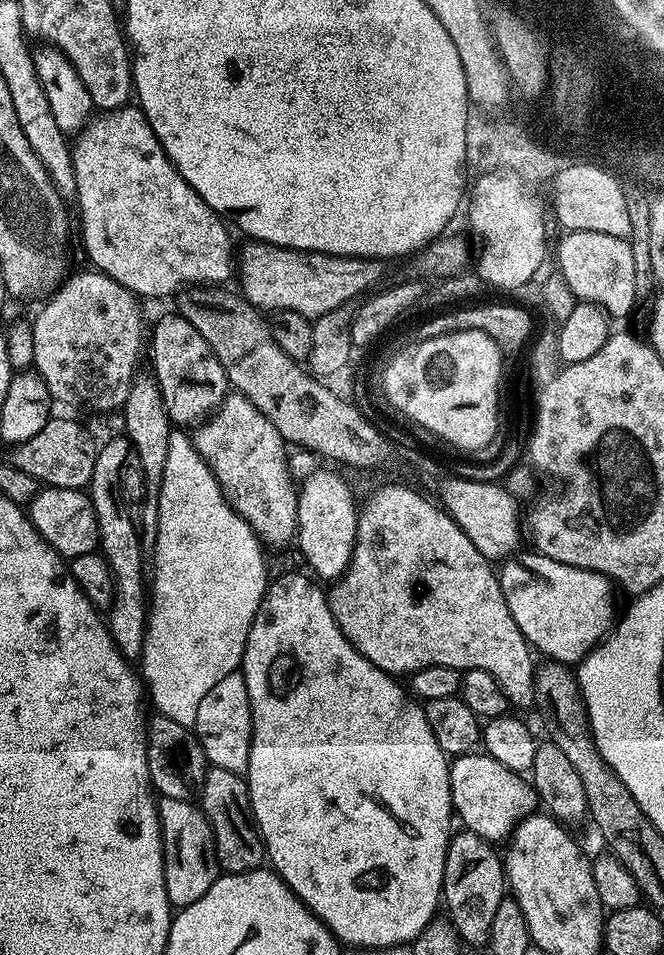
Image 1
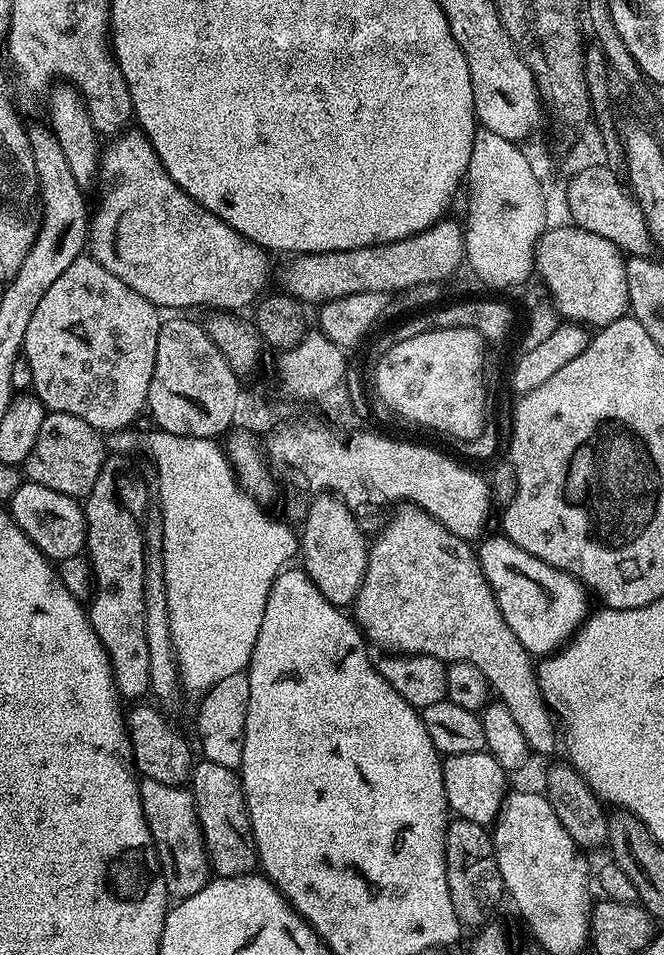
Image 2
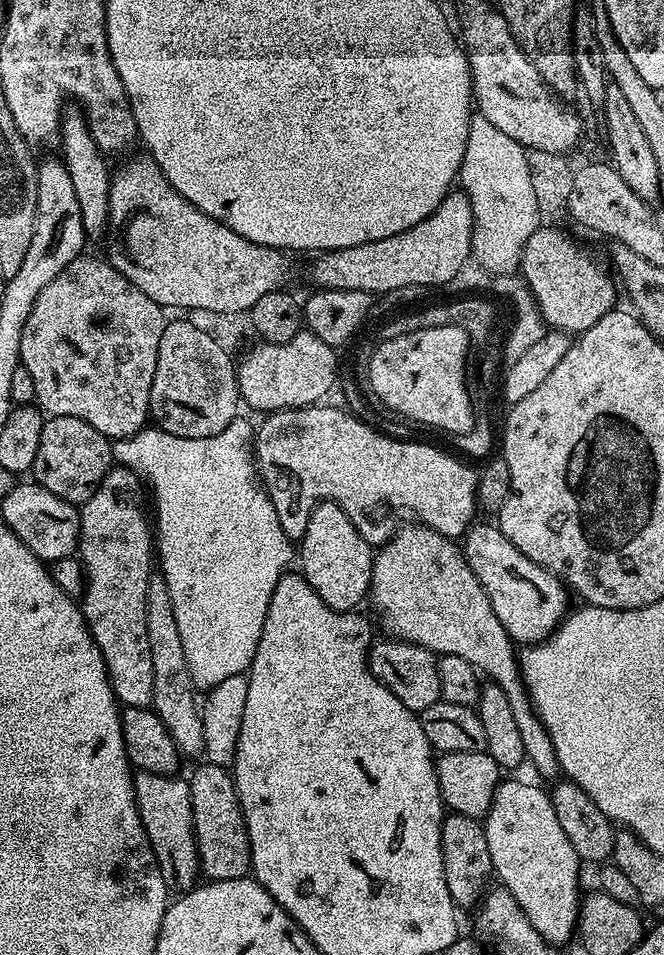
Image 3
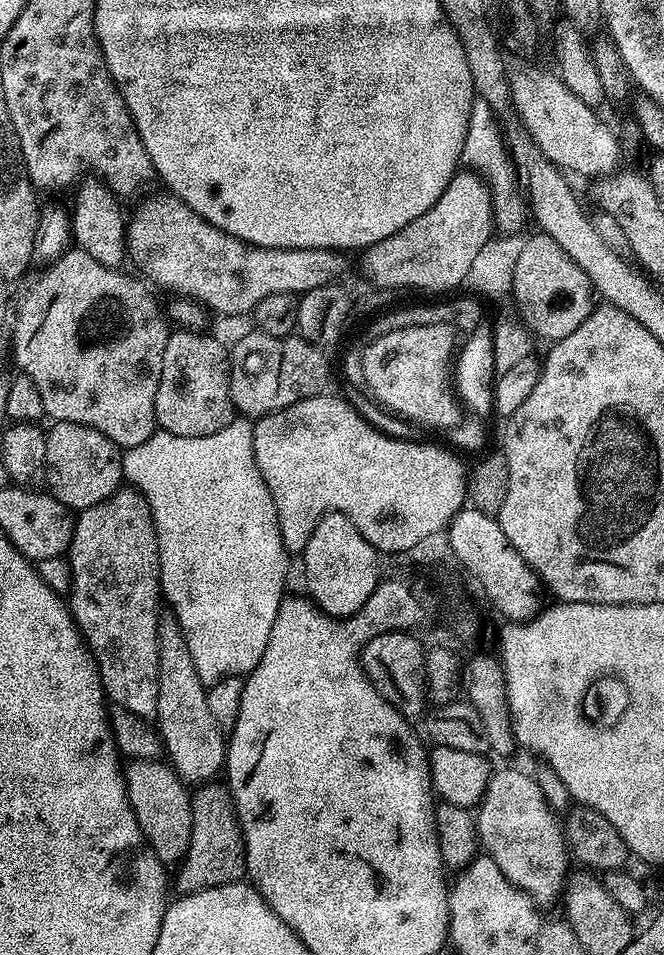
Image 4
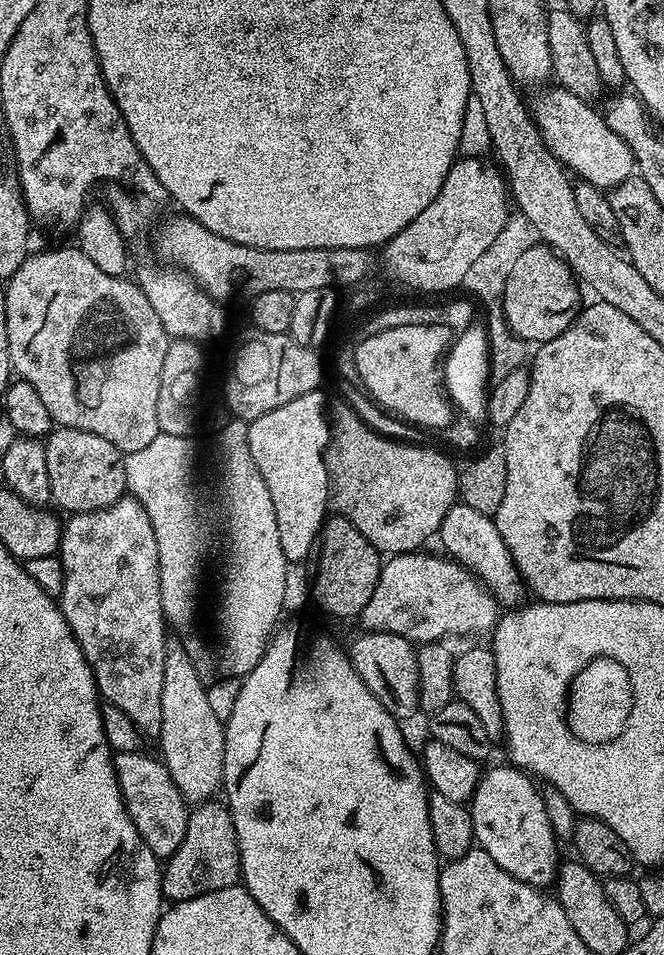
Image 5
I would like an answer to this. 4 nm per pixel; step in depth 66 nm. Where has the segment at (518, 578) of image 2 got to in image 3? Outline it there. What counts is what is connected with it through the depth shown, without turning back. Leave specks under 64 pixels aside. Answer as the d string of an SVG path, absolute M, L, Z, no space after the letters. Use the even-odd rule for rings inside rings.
M473 523L462 537L462 547L470 570L474 570L478 582L486 590L486 598L490 598L490 606L494 610L494 614L498 614L498 622L502 622L506 634L513 642L528 646L559 628L561 620L566 615L564 607L568 604L568 596L570 597L569 589L564 581L559 580L555 574L538 566L538 562L530 562L530 558L526 558L526 554L522 554L522 550L518 550L501 534L495 523Z

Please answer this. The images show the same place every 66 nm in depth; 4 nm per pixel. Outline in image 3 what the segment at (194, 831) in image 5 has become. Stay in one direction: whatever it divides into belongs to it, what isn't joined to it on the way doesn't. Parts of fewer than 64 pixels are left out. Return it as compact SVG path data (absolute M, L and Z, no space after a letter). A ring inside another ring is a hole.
M201 763L193 770L192 776L187 777L194 810L200 871L209 881L245 879L252 870L250 834L236 793L233 773L217 764Z

